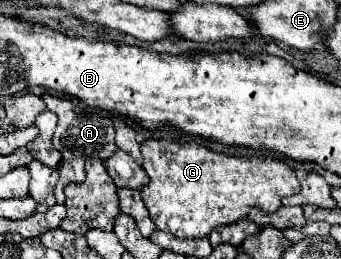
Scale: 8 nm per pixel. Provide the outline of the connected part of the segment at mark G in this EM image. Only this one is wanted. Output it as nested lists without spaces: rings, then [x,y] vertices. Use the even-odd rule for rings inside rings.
[[[145,140],[141,142],[143,170],[149,176],[149,184],[141,188],[141,198],[149,210],[151,220],[163,232],[175,234],[177,238],[203,238],[211,230],[235,220],[247,218],[249,208],[259,206],[263,212],[275,212],[281,206],[283,196],[299,192],[299,180],[293,168],[281,160],[261,160],[257,156],[223,156],[197,142],[173,142],[173,140]]]

